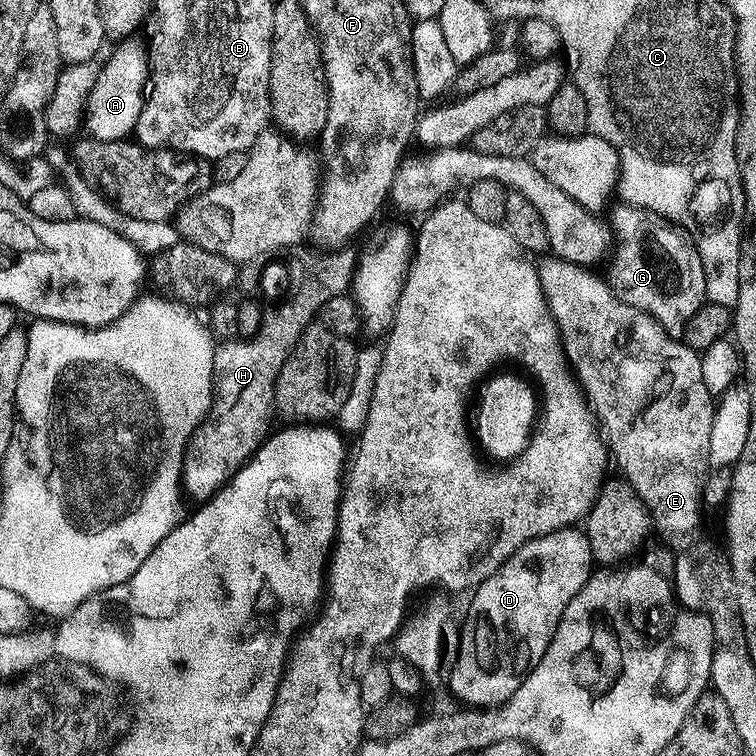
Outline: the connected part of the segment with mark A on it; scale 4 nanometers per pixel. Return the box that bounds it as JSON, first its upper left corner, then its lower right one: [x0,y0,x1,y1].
[82,48,150,143]

